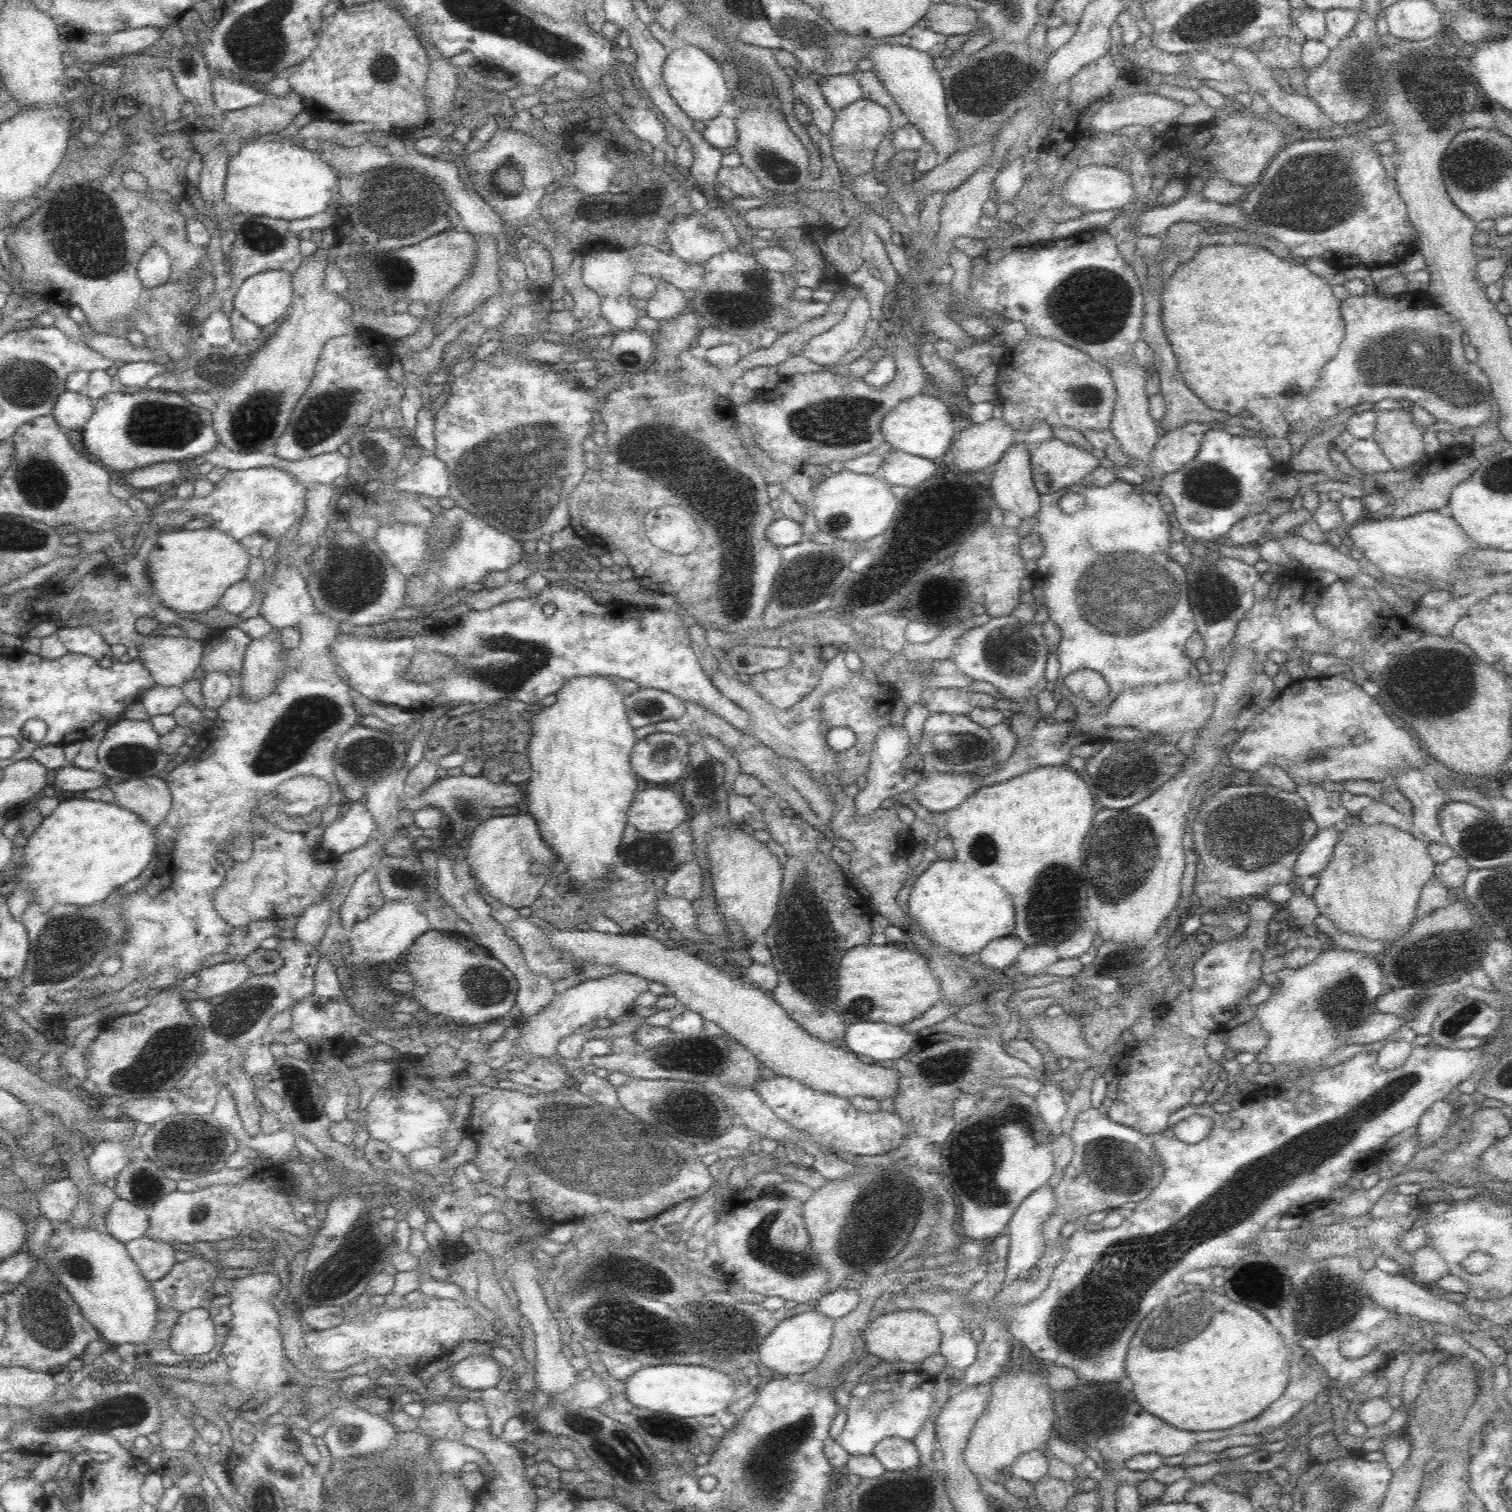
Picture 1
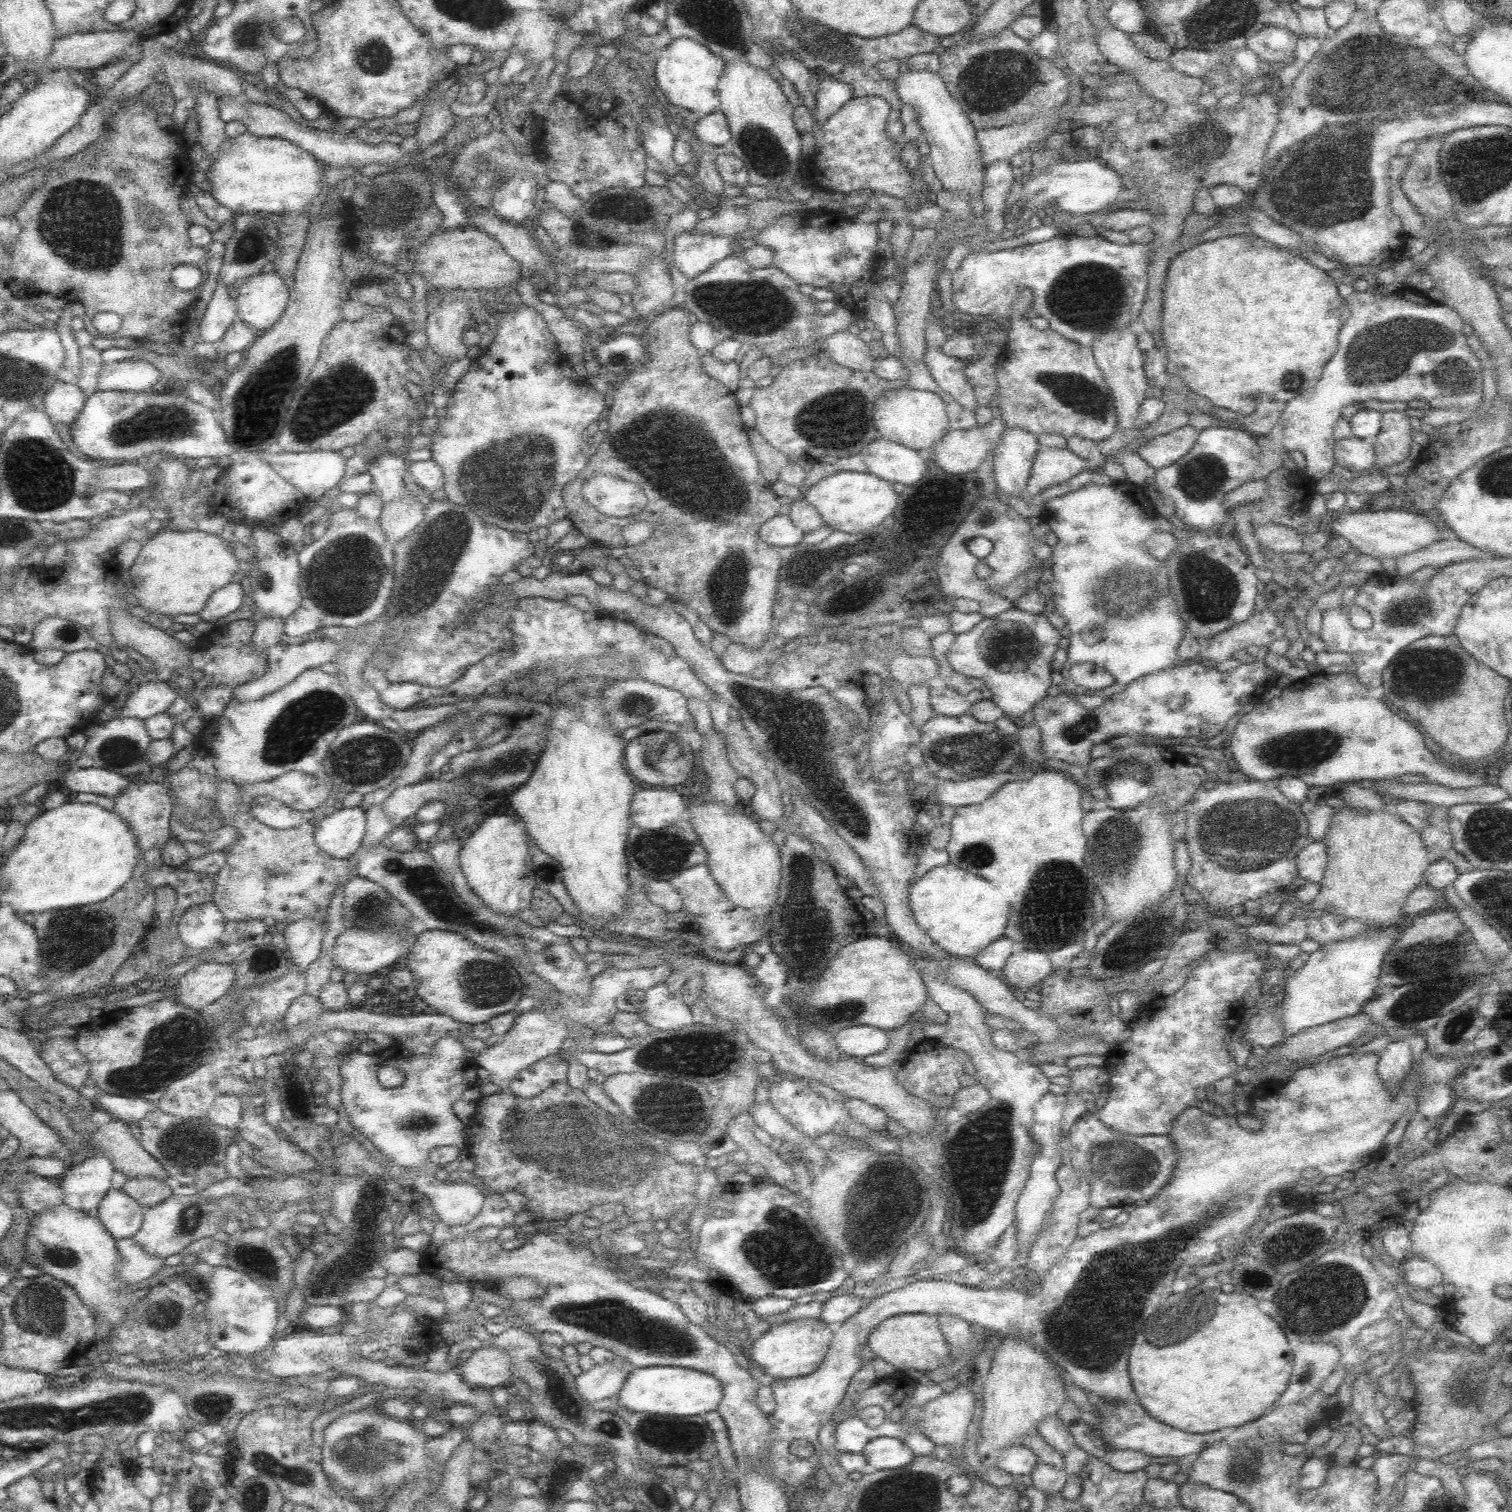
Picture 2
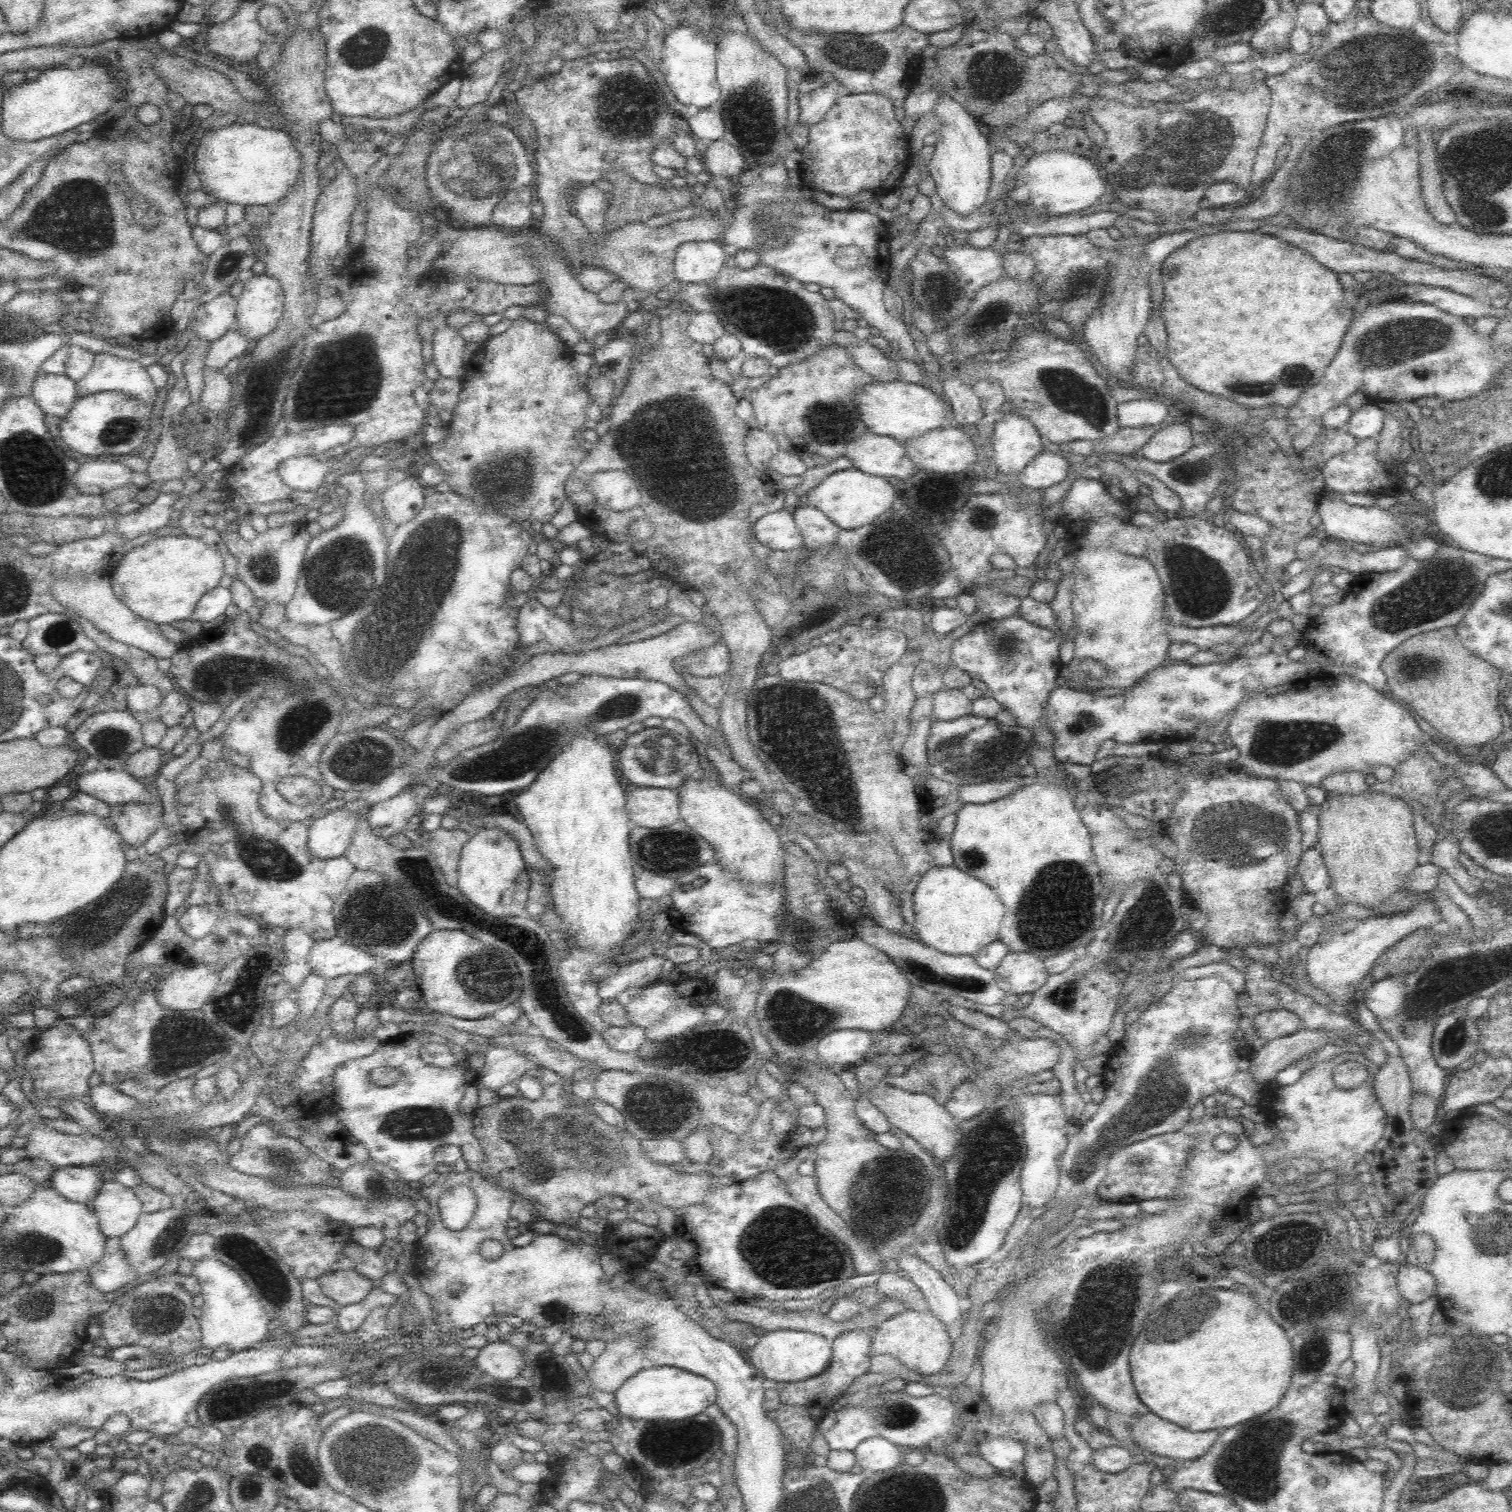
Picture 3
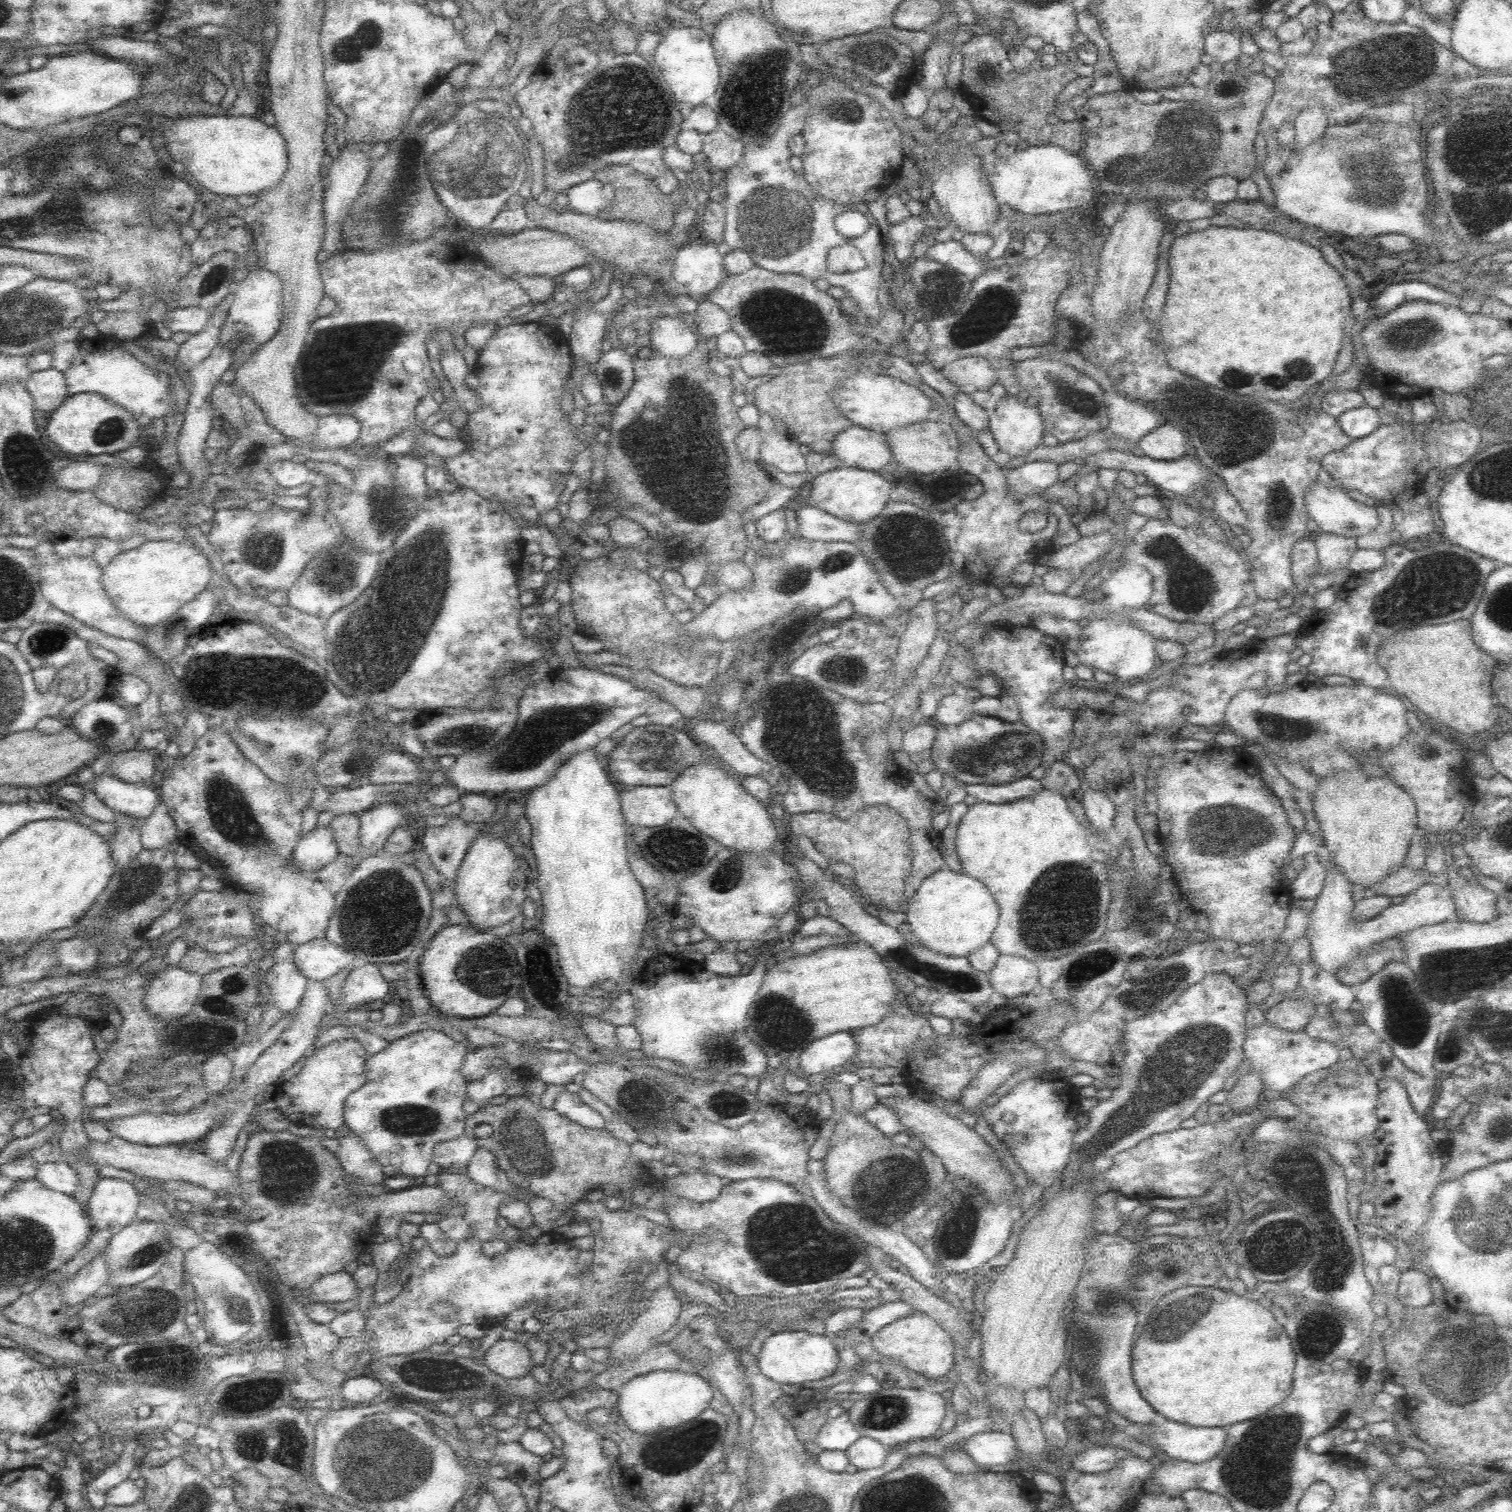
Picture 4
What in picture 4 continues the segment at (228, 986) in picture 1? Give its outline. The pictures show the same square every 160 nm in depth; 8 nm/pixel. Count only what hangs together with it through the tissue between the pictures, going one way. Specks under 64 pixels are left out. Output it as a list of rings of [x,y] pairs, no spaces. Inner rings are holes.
[[[165,964],[161,967],[162,972],[150,977],[150,984],[143,991],[143,1004],[149,1014],[156,1019],[168,1020],[191,1014],[194,1002],[201,994],[202,977],[188,972],[178,966]]]

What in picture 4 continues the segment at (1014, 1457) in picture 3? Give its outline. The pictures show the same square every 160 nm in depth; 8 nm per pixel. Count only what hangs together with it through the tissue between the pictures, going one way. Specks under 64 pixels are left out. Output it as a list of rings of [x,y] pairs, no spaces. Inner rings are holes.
[[[993,1431],[976,1434],[964,1442],[964,1450],[978,1466],[990,1467],[995,1465],[1004,1465],[1009,1463],[1010,1459],[1014,1456],[1019,1457],[1015,1439],[1010,1433],[1006,1432]]]

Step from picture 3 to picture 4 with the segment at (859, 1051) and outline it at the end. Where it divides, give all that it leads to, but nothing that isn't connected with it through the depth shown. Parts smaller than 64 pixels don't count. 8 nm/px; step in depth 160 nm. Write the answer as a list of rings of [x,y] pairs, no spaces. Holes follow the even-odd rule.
[[[834,1032],[815,1040],[812,1044],[808,1044],[802,1052],[798,1055],[800,1060],[800,1069],[804,1074],[820,1074],[822,1072],[835,1072],[838,1066],[846,1066],[850,1063],[851,1058],[856,1050],[856,1041],[852,1039],[849,1032]]]

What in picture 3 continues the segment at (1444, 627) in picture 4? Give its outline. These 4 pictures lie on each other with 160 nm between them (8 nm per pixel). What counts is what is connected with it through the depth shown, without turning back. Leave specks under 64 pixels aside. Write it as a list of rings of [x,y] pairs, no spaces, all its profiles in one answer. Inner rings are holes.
[[[1444,627],[1406,638],[1389,652],[1382,660],[1381,669],[1386,675],[1386,690],[1394,694],[1394,698],[1412,706],[1418,716],[1428,720],[1442,736],[1448,738],[1452,746],[1491,746],[1496,736],[1500,735],[1503,722],[1500,705],[1499,668],[1480,659],[1460,642],[1455,627]]]

